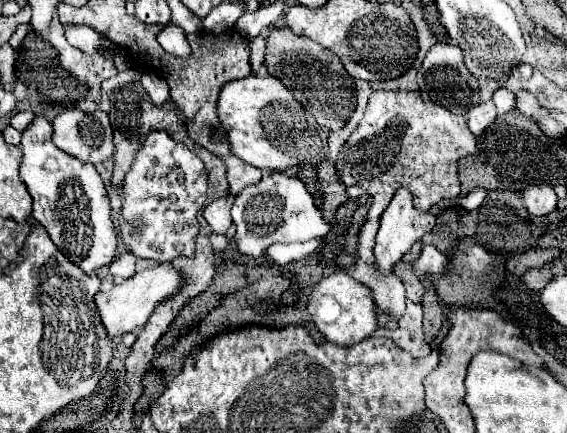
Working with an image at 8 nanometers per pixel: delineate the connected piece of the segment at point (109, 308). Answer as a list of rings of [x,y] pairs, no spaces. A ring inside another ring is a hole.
[[[161,263],[155,267],[147,267],[133,277],[125,279],[119,285],[113,285],[107,291],[99,291],[95,295],[97,309],[101,313],[103,325],[109,333],[109,337],[123,335],[123,333],[139,333],[141,327],[147,323],[147,319],[153,315],[155,307],[167,299],[171,299],[181,287],[185,285],[185,277],[179,269],[171,267],[169,263]]]

